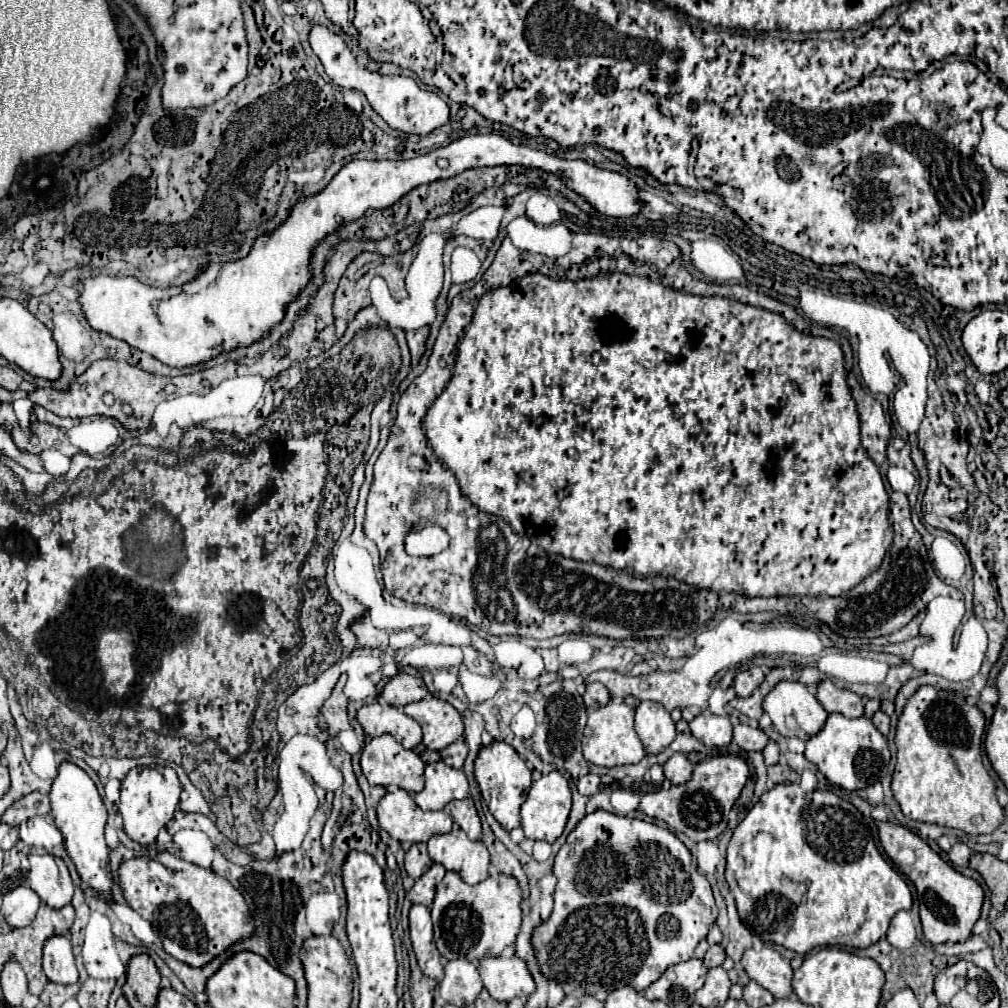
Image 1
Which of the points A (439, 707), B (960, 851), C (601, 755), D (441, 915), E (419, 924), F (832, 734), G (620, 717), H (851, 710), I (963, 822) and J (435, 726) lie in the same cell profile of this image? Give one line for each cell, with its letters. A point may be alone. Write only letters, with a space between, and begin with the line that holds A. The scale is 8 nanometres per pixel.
A J
B
C G
D
E
F
H
I

